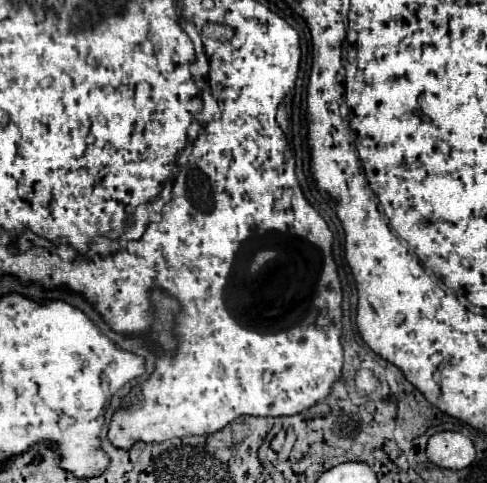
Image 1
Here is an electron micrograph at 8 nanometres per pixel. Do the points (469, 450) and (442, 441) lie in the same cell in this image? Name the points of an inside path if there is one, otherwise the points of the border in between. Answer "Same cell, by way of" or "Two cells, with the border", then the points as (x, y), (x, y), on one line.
Same cell, by way of (444, 453)

